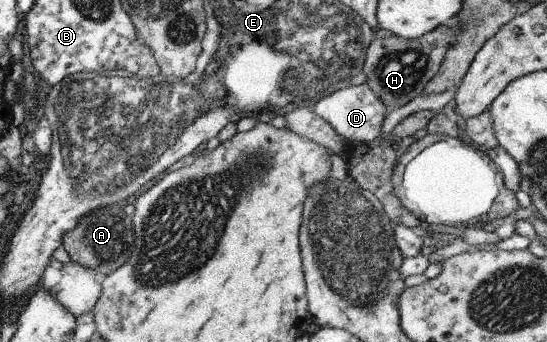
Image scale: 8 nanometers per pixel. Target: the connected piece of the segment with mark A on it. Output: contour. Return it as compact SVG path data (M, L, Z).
M120 205L98 207L86 213L86 217L82 217L74 229L62 235L62 247L68 254L70 262L78 263L82 267L90 267L92 271L103 275L114 273L120 265L128 261L134 247L131 216L126 215Z

